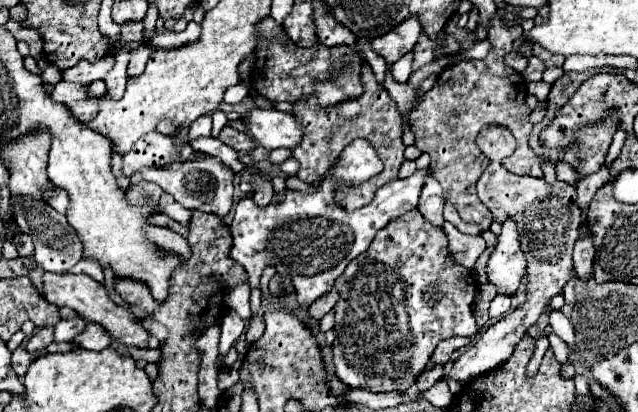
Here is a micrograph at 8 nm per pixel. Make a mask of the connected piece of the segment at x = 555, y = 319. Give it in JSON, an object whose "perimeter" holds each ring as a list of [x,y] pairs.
{"perimeter":[[[560,310],[550,312],[550,326],[556,336],[560,336],[568,346],[574,348],[574,328],[572,328],[570,320]]]}

